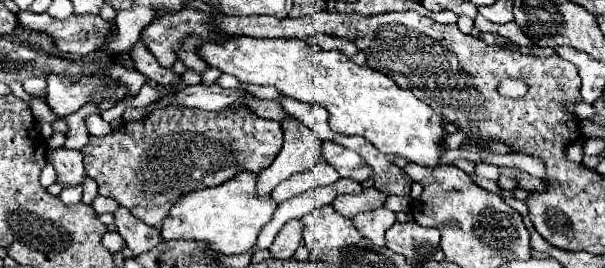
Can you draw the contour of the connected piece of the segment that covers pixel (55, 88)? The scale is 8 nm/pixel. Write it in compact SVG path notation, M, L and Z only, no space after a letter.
M51 75L47 81L47 103L49 107L65 117L81 109L87 101L89 95L103 89L103 79L101 77L89 77L89 79L79 79L75 85L67 87L61 77Z

